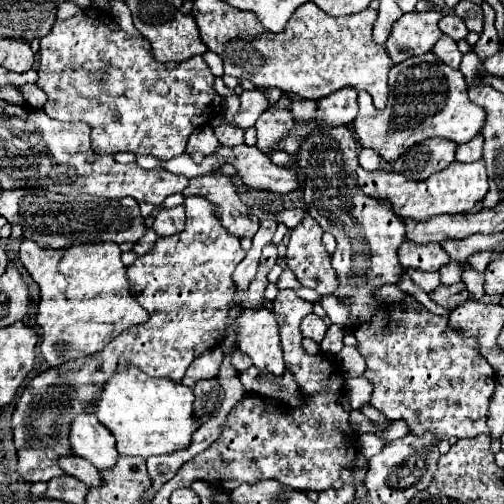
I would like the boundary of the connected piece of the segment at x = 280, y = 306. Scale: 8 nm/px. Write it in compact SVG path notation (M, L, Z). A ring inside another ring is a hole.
M292 289L280 291L274 301L282 346L296 347L284 360L304 393L302 405L298 409L280 409L274 401L266 401L264 397L244 397L228 415L222 435L204 453L184 463L168 481L170 491L190 487L196 479L208 481L214 489L222 491L234 491L242 483L254 485L262 479L278 479L300 491L324 491L340 477L342 467L354 465L356 433L350 429L348 413L338 403L342 397L340 389L336 389L336 383L342 383L342 373L336 369L338 363L334 357L308 355L302 349L300 323L312 311L313 303L300 299Z

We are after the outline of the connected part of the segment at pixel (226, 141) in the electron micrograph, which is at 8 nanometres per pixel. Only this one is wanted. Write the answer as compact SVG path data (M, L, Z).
M216 123L214 125L214 133L218 137L218 141L226 147L236 147L236 145L242 145L244 143L244 129L240 127L232 127L228 123Z

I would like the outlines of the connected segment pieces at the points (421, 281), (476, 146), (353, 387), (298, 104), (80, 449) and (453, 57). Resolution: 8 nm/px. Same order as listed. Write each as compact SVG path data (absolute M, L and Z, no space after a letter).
M410 269L408 271L410 279L420 285L426 293L430 293L432 289L436 289L440 285L440 275L438 273L424 273L424 271L416 271L416 269Z
M476 135L474 139L470 139L468 143L458 145L456 151L456 161L478 161L482 157L482 135Z
M364 377L346 381L346 395L352 403L352 409L360 409L370 401L370 383Z
M302 99L302 101L292 101L290 103L290 111L292 115L298 119L298 121L308 121L312 115L314 115L314 109L316 103L314 101L308 101L308 99Z
M82 413L74 419L70 443L74 455L88 459L98 469L110 469L118 459L114 435L110 435L110 431L106 431L106 427L92 413Z
M446 35L434 45L432 53L434 53L440 61L444 61L446 65L450 65L450 67L454 67L454 69L458 69L460 59L462 59L462 53L458 51L456 41L454 41L454 39L448 39Z

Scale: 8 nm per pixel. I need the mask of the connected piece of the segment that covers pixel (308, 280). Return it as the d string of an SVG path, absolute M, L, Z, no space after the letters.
M304 215L290 235L286 263L304 287L318 293L332 293L338 287L338 277L322 245L322 233L322 227L310 215Z

